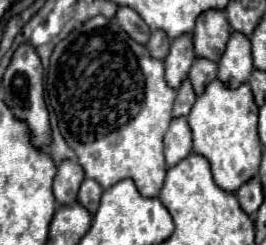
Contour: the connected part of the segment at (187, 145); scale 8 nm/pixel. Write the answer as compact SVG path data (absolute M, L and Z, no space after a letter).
M173 117L169 131L165 133L165 161L167 167L177 165L181 159L185 159L193 149L193 137L191 129L185 117Z

